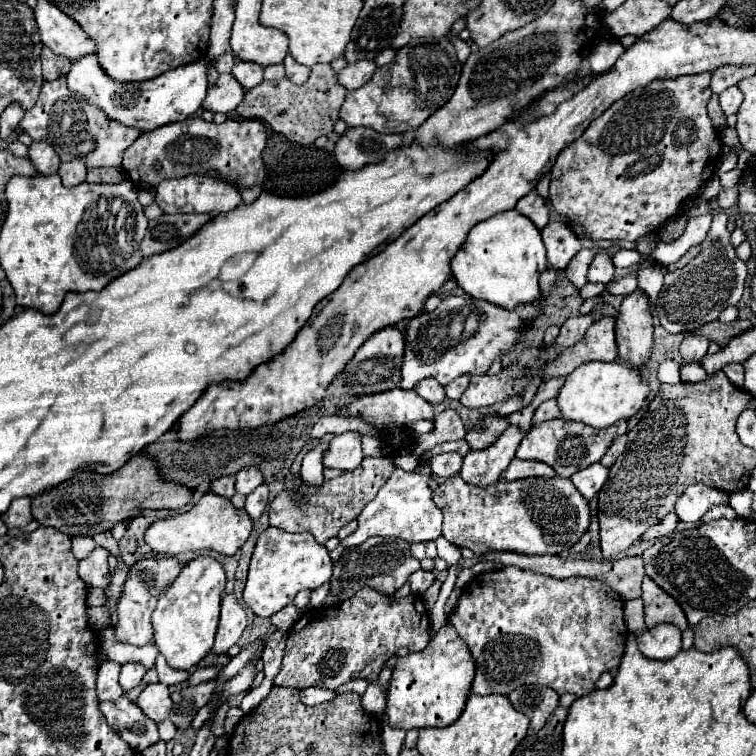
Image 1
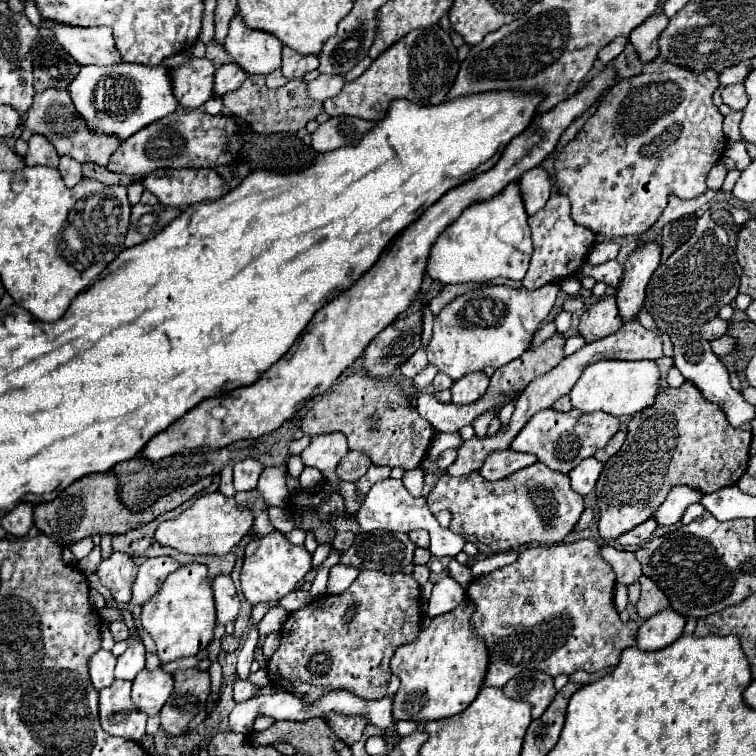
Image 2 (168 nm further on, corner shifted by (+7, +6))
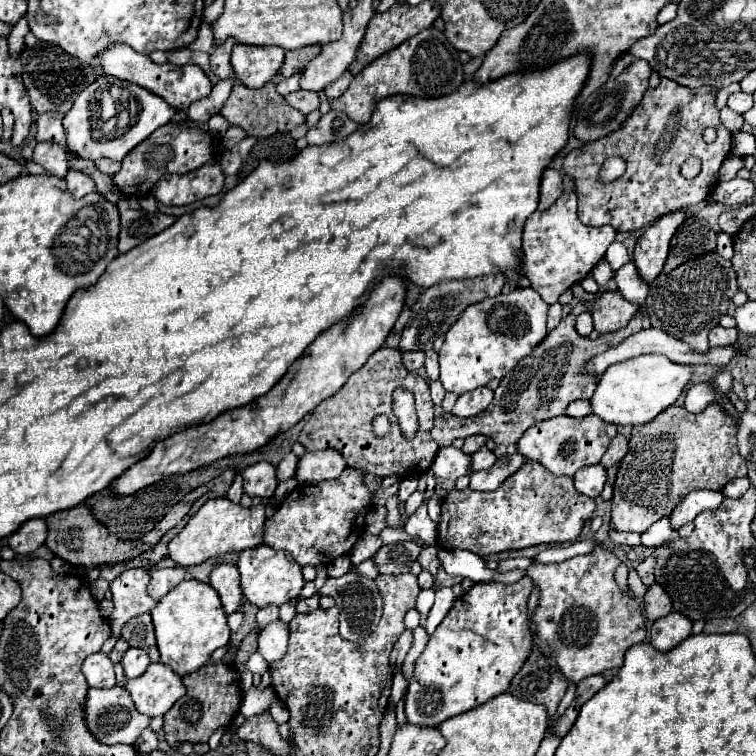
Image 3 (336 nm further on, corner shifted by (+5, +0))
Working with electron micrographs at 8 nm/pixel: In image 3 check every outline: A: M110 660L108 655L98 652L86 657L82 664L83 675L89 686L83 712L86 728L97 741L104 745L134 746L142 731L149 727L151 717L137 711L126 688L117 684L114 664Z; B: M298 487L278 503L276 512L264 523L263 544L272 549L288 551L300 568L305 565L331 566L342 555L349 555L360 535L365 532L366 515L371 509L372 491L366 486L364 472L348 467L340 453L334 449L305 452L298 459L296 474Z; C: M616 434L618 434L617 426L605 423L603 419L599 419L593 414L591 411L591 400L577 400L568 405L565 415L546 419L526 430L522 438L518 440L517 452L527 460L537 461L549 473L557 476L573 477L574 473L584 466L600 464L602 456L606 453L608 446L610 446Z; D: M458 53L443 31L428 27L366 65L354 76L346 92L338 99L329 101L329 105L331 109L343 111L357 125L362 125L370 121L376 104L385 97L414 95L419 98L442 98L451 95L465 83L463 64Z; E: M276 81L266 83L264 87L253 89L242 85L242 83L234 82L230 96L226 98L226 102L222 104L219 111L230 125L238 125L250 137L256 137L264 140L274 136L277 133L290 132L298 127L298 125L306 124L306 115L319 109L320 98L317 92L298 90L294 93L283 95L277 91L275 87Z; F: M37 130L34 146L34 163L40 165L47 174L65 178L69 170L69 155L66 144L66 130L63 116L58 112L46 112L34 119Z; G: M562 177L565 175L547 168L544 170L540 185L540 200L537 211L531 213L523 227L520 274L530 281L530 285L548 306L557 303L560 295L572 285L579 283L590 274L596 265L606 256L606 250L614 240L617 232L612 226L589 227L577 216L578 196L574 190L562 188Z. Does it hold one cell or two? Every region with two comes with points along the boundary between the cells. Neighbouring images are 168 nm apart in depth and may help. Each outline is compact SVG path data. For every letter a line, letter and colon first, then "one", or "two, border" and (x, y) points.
A: two, border (117, 684), (106, 688), (89, 688)
B: two, border (347, 466), (336, 478), (322, 480), (316, 484), (299, 484)
C: two, border (565, 414), (579, 419), (587, 414), (592, 414)
D: one
E: two, border (283, 95), (283, 98), (293, 108), (299, 110), (305, 116)
F: two, border (37, 142), (49, 140), (66, 148)
G: two, border (564, 189), (547, 208), (537, 210)

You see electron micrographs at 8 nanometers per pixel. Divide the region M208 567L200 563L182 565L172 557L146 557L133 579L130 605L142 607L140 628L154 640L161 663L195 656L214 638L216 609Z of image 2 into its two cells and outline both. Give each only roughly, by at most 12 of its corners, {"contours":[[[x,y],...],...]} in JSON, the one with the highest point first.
{"contours":[[[167,555],[146,557],[130,605],[143,607],[180,567]],[[182,565],[141,608],[161,663],[213,641],[208,567]]]}

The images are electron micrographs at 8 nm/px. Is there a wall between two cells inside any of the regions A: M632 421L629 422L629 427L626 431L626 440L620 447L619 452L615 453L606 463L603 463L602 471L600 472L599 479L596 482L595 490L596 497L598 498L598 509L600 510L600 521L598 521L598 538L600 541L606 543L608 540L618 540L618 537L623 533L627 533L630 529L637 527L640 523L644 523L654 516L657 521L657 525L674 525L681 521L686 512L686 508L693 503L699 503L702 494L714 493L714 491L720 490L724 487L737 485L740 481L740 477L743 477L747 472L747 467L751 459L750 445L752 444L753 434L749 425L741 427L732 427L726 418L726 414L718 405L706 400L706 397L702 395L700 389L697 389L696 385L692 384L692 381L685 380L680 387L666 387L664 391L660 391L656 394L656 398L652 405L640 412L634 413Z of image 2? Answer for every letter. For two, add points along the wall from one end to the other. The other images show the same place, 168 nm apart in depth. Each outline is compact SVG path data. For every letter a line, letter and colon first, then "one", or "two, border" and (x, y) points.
A: two, border (703, 493), (686, 484), (676, 484), (657, 507), (654, 515)

